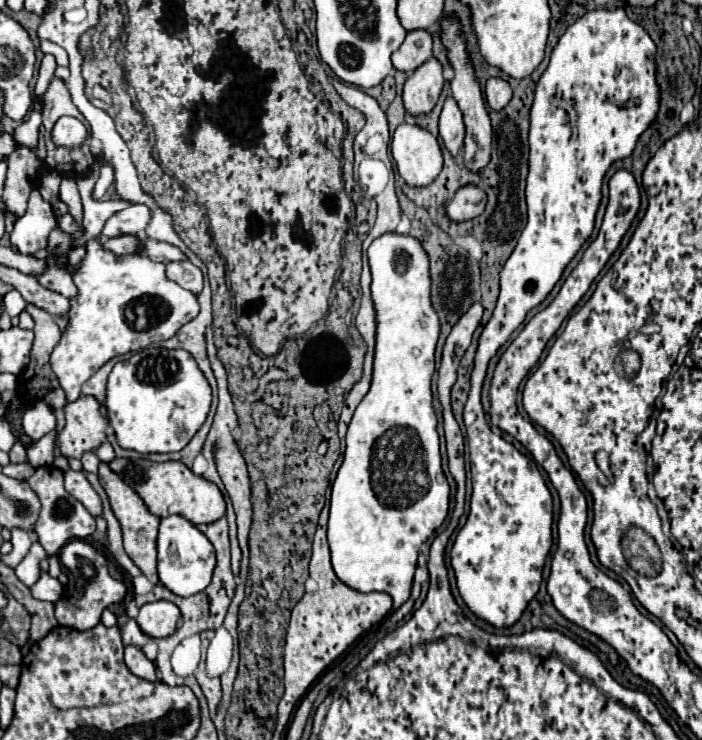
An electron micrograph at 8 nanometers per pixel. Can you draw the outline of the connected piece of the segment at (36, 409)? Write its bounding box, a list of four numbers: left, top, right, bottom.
[23,400,55,442]

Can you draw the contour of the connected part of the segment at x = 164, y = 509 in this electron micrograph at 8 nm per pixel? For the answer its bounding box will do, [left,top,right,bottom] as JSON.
[109,458,225,526]

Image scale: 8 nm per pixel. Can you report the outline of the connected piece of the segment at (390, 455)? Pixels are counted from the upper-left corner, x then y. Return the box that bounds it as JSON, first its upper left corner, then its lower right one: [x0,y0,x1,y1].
[329,234,449,610]

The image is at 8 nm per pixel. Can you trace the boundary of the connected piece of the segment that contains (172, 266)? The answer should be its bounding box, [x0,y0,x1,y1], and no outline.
[165,260,203,294]

